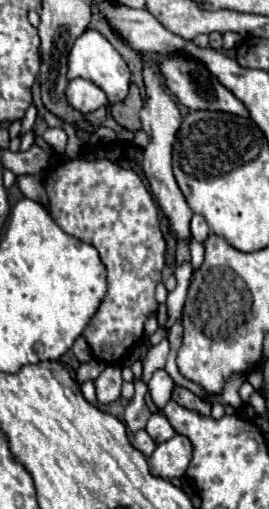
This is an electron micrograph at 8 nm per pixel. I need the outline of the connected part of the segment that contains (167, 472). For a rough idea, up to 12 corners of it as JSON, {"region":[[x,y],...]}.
{"region":[[186,436],[156,446],[150,470],[182,478],[192,458]]}

